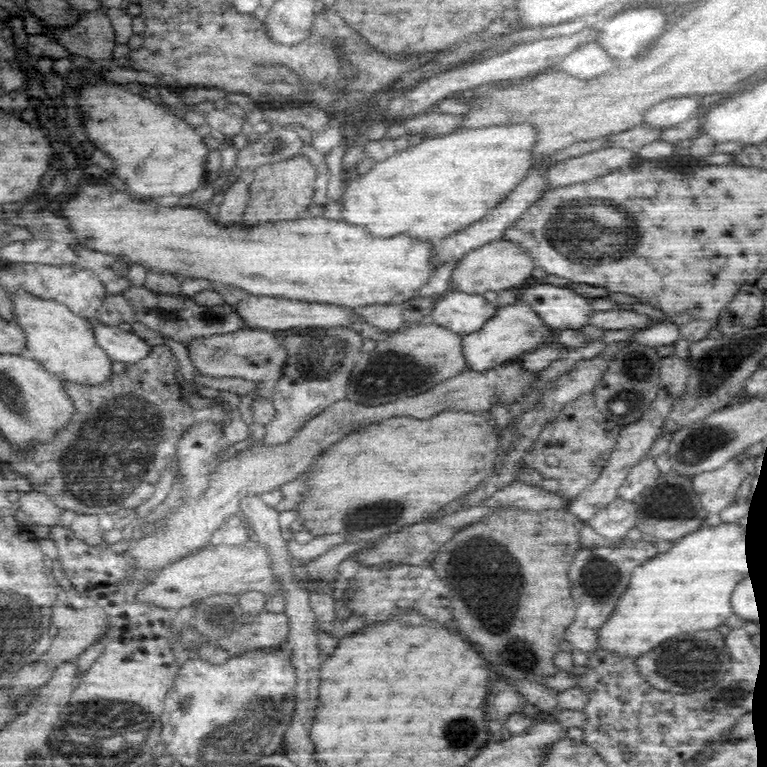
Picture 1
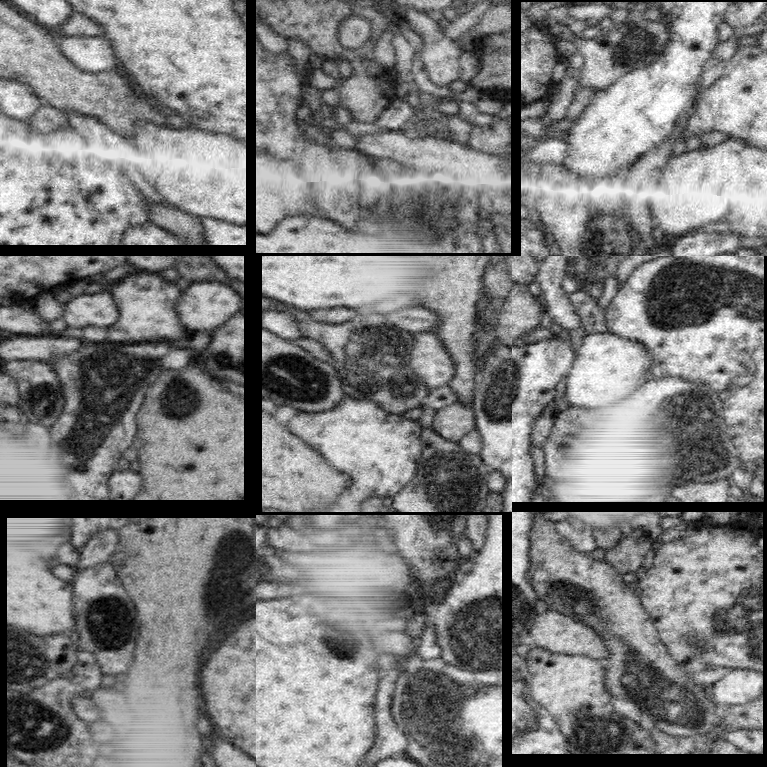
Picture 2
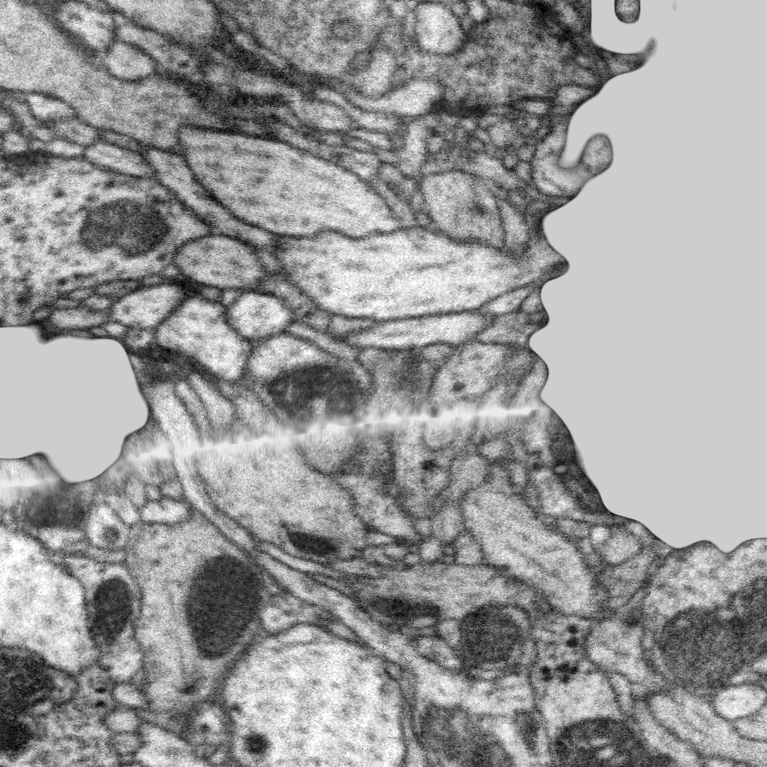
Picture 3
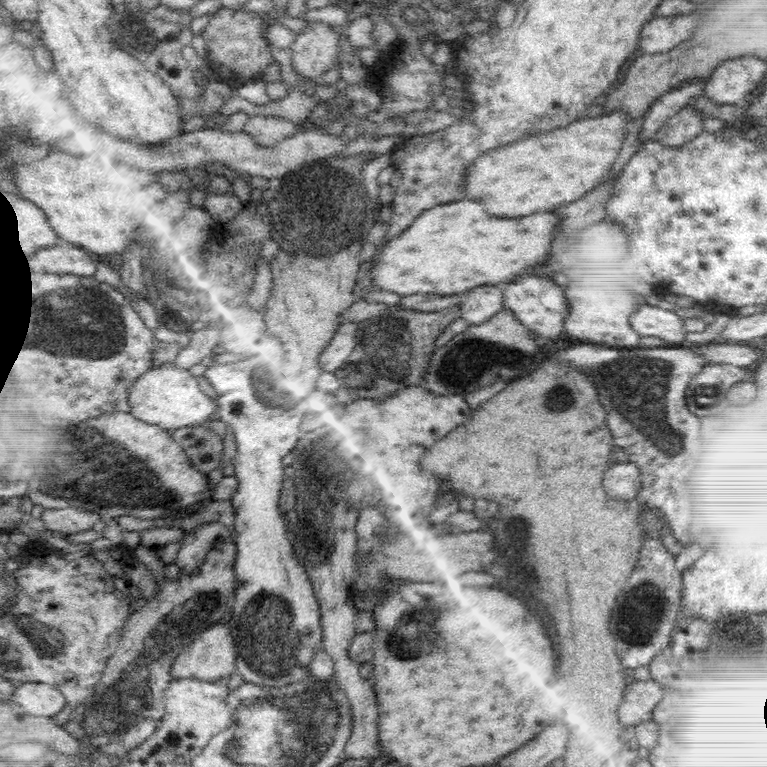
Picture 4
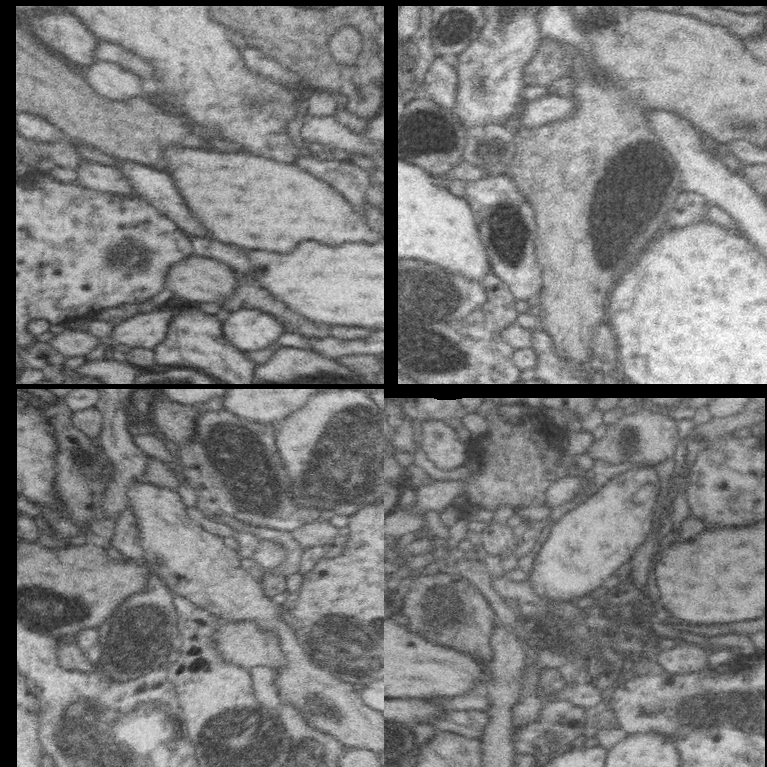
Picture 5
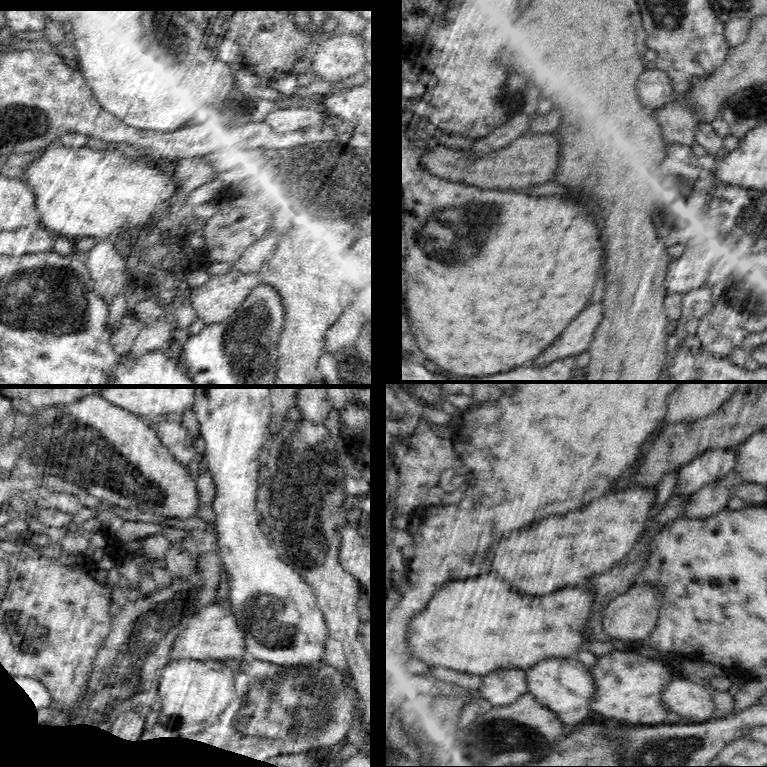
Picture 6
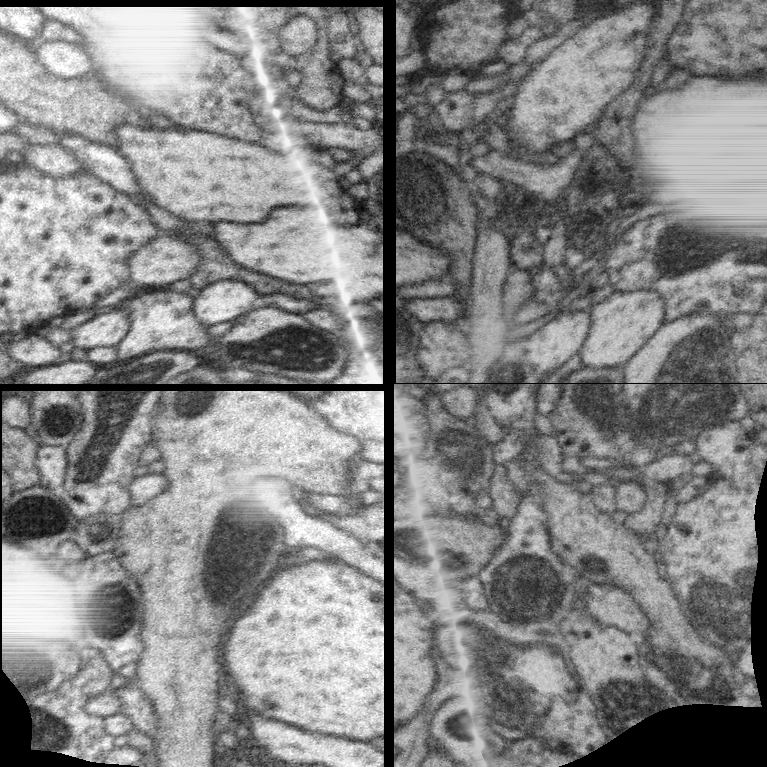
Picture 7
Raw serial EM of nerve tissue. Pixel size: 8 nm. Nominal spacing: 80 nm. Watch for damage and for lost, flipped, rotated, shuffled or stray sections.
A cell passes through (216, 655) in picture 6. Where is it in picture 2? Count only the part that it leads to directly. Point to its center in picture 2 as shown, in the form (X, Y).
(553, 631)

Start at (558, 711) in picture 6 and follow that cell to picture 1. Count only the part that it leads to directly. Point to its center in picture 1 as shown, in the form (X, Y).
(463, 314)

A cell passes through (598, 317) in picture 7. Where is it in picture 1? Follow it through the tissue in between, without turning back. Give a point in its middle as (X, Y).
(62, 343)

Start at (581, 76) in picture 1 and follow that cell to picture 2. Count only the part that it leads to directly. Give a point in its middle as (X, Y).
(94, 55)

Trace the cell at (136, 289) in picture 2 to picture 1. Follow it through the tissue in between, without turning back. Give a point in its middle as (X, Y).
(515, 331)

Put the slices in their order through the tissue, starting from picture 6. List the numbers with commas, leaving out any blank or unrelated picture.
6, 4, 2, 7, 5, 3, 1

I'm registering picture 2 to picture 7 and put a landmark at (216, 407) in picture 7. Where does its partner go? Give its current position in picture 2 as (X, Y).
(201, 416)

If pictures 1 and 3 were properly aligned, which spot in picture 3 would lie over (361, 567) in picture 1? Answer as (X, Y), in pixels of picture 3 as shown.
(341, 593)

